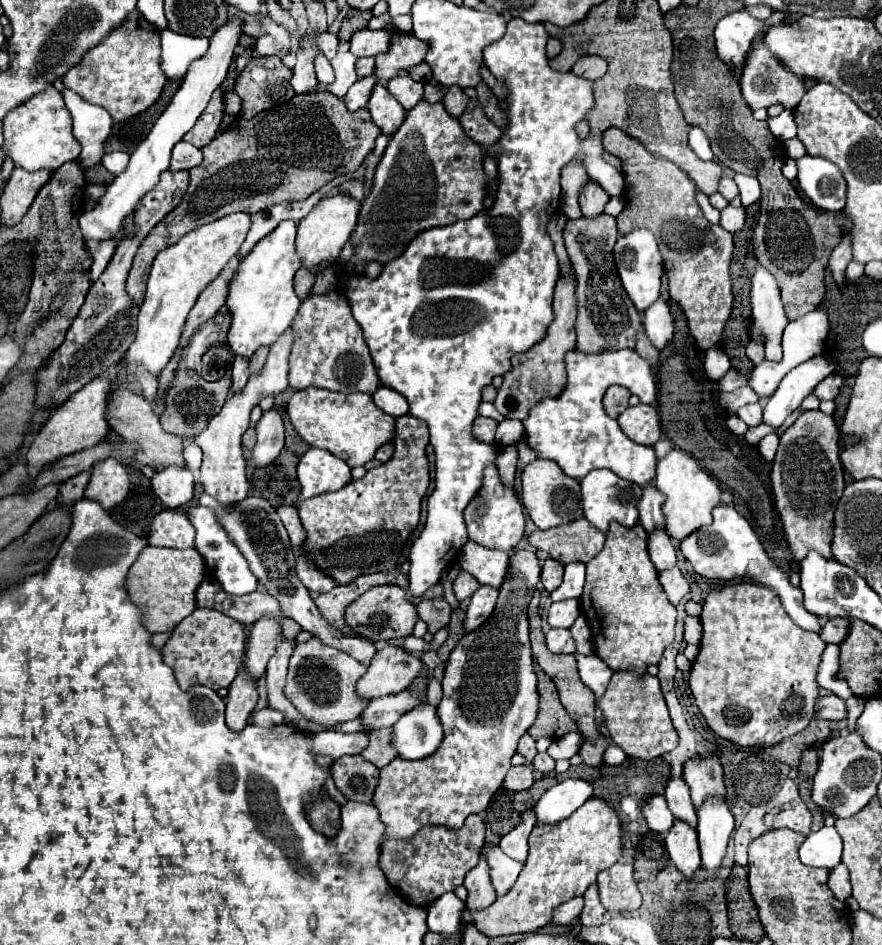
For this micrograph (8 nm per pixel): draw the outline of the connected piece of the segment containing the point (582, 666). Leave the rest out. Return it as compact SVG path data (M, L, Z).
M575 652L573 654L575 660L577 660L577 668L579 668L579 676L581 680L595 692L597 700L603 696L603 690L607 688L609 680L611 680L611 670L605 662L601 662L595 654L587 656L587 654L579 654Z

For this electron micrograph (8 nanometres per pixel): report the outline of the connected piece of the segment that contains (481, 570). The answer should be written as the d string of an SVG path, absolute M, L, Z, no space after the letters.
M467 542L459 554L459 566L461 570L475 576L481 586L499 588L507 576L509 554Z

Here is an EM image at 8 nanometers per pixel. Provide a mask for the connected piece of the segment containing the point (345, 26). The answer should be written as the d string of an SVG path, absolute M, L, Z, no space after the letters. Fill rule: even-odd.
M349 10L343 24L341 24L341 30L339 30L339 40L341 42L349 42L351 34L357 32L357 30L363 30L367 28L367 22L371 20L371 12L361 12L361 10Z

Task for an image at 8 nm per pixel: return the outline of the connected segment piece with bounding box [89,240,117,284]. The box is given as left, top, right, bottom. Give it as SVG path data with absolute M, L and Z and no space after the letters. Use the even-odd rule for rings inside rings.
M107 240L107 242L97 242L97 244L95 244L95 248L91 248L91 250L93 250L93 254L95 254L95 256L93 256L93 266L91 266L89 272L91 284L94 283L97 278L103 274L105 268L107 268L111 258L113 258L115 246L117 246L117 242Z

